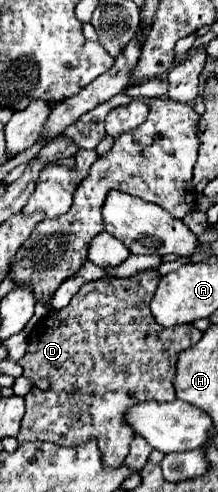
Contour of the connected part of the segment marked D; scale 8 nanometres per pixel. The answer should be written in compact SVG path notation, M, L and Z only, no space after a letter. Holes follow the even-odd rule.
M145 270L141 274L137 272L131 278L99 278L87 282L71 298L69 306L61 310L49 310L49 314L33 328L27 340L27 352L19 360L19 364L25 378L29 378L31 382L47 380L49 388L41 390L33 386L27 392L27 410L17 436L19 442L47 440L59 446L75 446L95 436L99 440L103 462L107 466L121 466L125 462L125 456L129 454L129 444L133 440L133 432L125 420L127 408L133 408L135 404L147 400L173 402L177 398L173 388L177 358L185 348L193 346L201 338L201 332L193 324L185 324L179 328L163 328L161 324L155 324L149 304L151 296L155 296L159 280L161 274L157 270ZM85 340L89 340L87 348L83 348Z

